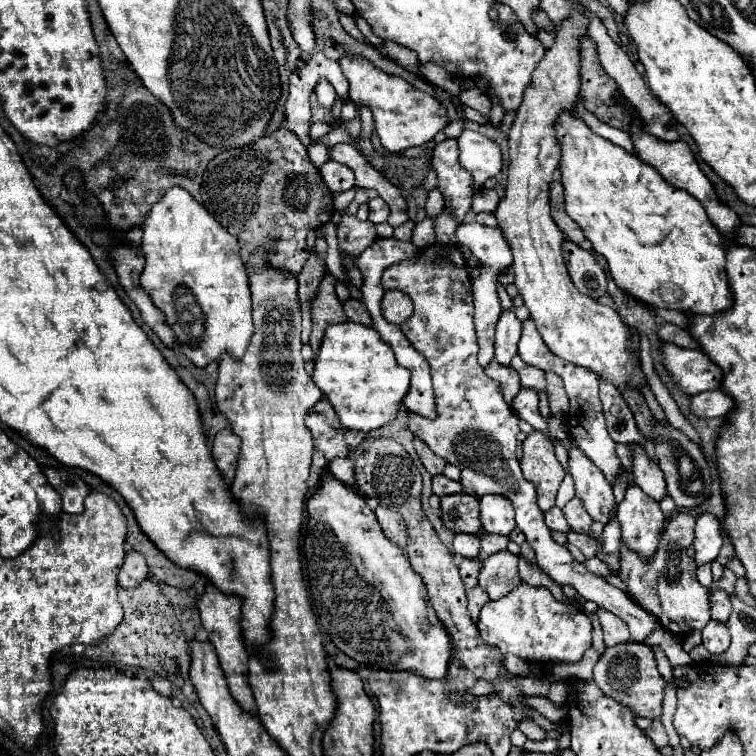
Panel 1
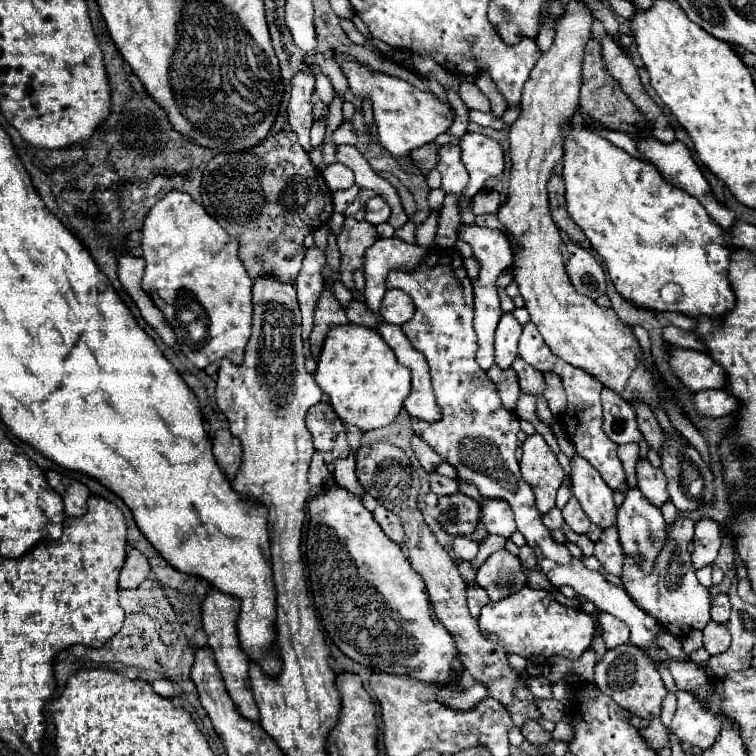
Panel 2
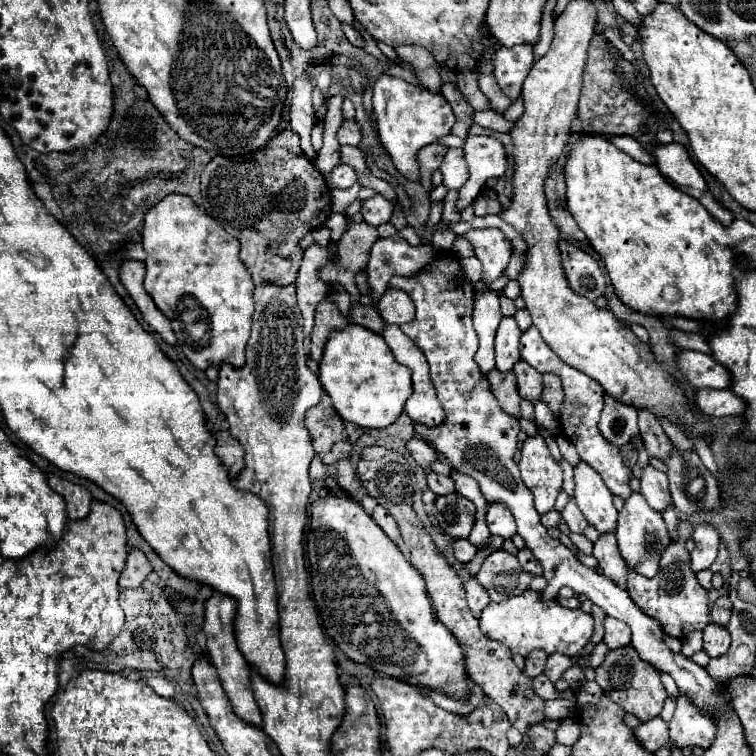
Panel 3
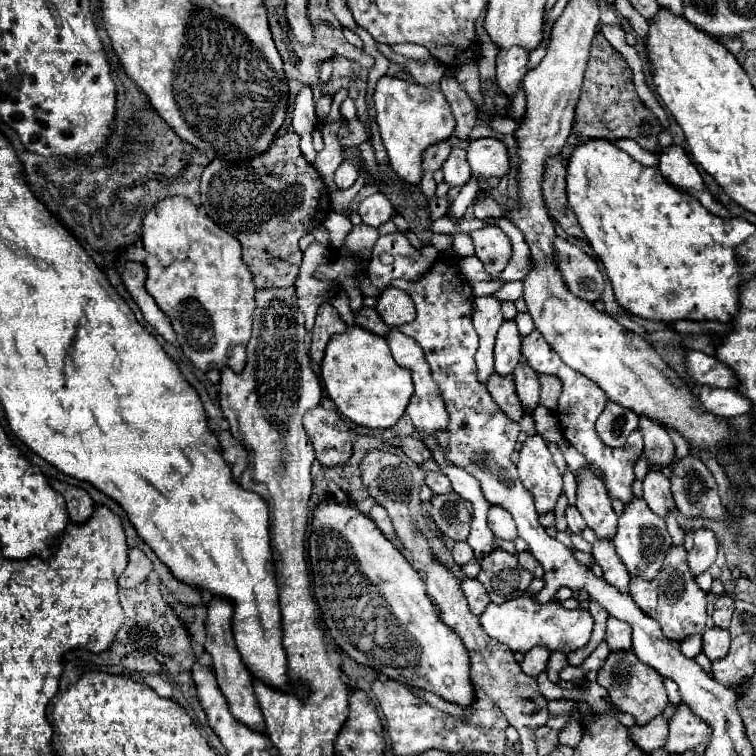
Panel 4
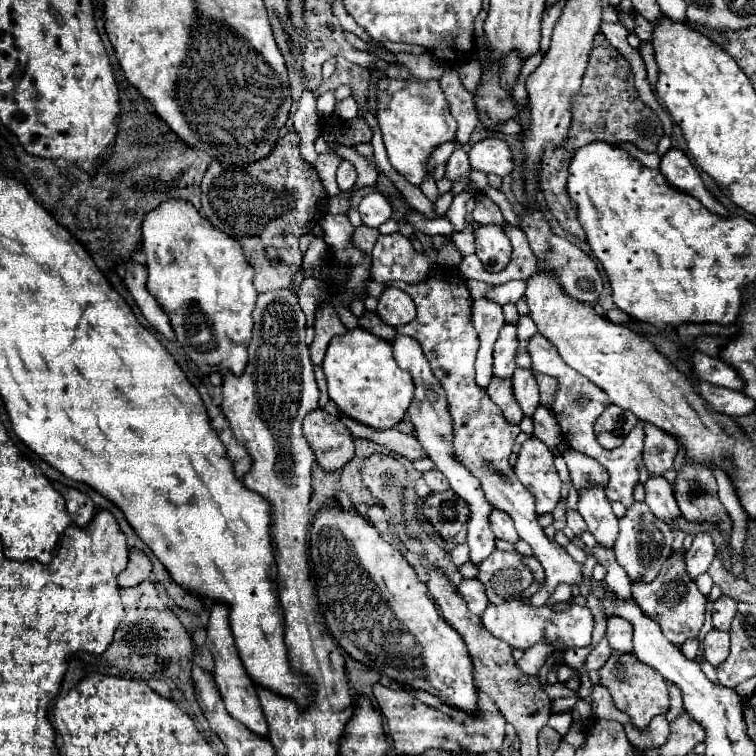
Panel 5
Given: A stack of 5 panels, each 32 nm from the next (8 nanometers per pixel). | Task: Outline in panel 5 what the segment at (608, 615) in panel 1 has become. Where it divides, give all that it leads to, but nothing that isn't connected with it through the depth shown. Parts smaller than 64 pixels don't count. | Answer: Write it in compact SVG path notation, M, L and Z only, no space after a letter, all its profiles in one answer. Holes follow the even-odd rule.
M614 616L608 620L606 638L610 642L610 648L620 654L632 652L632 624L620 616Z

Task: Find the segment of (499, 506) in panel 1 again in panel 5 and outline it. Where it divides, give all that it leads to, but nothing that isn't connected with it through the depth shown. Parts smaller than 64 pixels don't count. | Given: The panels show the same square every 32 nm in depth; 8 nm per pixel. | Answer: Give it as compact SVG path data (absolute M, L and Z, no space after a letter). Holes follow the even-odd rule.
M494 510L492 512L490 526L492 526L492 532L496 534L496 538L500 538L500 540L506 540L510 544L516 544L520 540L520 536L518 536L512 520L508 518L508 514L504 514L500 510Z

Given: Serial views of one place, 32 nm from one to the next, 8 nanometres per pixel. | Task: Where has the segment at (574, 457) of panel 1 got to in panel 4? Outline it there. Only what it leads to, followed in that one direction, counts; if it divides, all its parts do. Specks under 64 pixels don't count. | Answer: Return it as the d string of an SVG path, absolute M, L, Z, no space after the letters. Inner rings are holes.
M588 470L578 476L576 508L584 516L588 528L594 530L596 538L612 540L616 536L618 516L612 510L612 500L604 488L604 482Z

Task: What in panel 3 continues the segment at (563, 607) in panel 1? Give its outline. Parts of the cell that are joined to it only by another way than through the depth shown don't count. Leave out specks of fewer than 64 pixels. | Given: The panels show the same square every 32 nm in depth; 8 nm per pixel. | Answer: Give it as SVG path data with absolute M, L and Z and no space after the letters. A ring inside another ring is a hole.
M526 590L500 604L490 602L480 616L480 628L488 638L508 646L512 654L528 656L532 650L540 648L548 654L562 652L566 656L576 656L590 642L594 620L580 608L570 610L560 606L556 600L540 600L538 592Z

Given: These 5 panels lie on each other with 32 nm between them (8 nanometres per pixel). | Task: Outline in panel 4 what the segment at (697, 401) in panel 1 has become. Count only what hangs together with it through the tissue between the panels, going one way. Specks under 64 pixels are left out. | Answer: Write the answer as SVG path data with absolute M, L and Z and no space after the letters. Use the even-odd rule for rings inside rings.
M702 386L698 398L704 404L704 408L716 416L740 416L752 410L752 402L744 398L738 390Z

